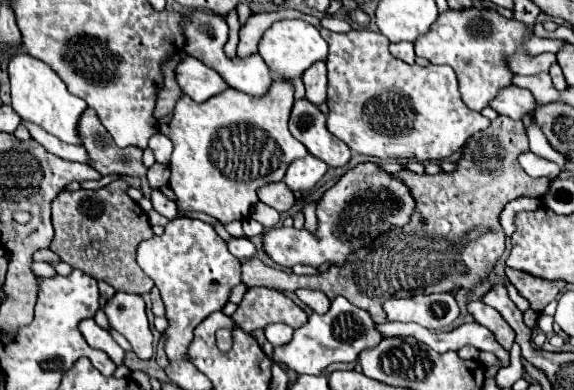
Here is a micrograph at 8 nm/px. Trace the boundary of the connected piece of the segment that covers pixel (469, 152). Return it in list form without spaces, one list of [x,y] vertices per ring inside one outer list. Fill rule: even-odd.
[[[497,116],[487,130],[467,140],[467,146],[463,148],[465,154],[459,160],[459,168],[455,172],[441,172],[435,176],[427,176],[427,174],[421,176],[409,170],[395,172],[397,178],[403,178],[403,182],[407,182],[411,194],[415,194],[415,200],[417,200],[417,210],[411,222],[403,226],[401,230],[389,230],[387,234],[381,234],[373,242],[373,246],[357,250],[353,254],[353,260],[349,260],[345,266],[333,266],[331,270],[322,274],[299,276],[293,272],[281,272],[281,270],[269,268],[259,258],[251,258],[243,262],[243,284],[247,284],[247,288],[267,286],[267,288],[283,292],[311,287],[325,292],[329,300],[333,300],[335,296],[345,296],[351,304],[369,310],[377,324],[385,322],[383,302],[389,298],[411,298],[417,294],[453,292],[457,288],[471,290],[479,282],[487,280],[489,272],[493,272],[499,256],[505,250],[505,234],[499,224],[499,214],[505,208],[505,204],[521,196],[541,198],[547,190],[547,184],[549,184],[547,178],[531,178],[519,166],[517,154],[523,150],[529,150],[529,140],[527,140],[523,122],[507,118],[507,116]]]

